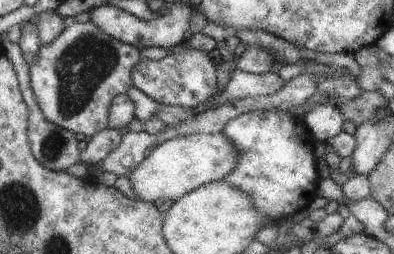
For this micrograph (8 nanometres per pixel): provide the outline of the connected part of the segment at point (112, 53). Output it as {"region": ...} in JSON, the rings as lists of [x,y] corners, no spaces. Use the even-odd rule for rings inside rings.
{"region":[[[75,22],[65,28],[55,42],[41,46],[36,61],[29,68],[30,81],[34,97],[43,116],[53,124],[72,132],[83,134],[87,138],[107,129],[108,110],[112,100],[132,88],[131,71],[142,60],[141,50],[111,38],[99,30],[92,22]]]}

